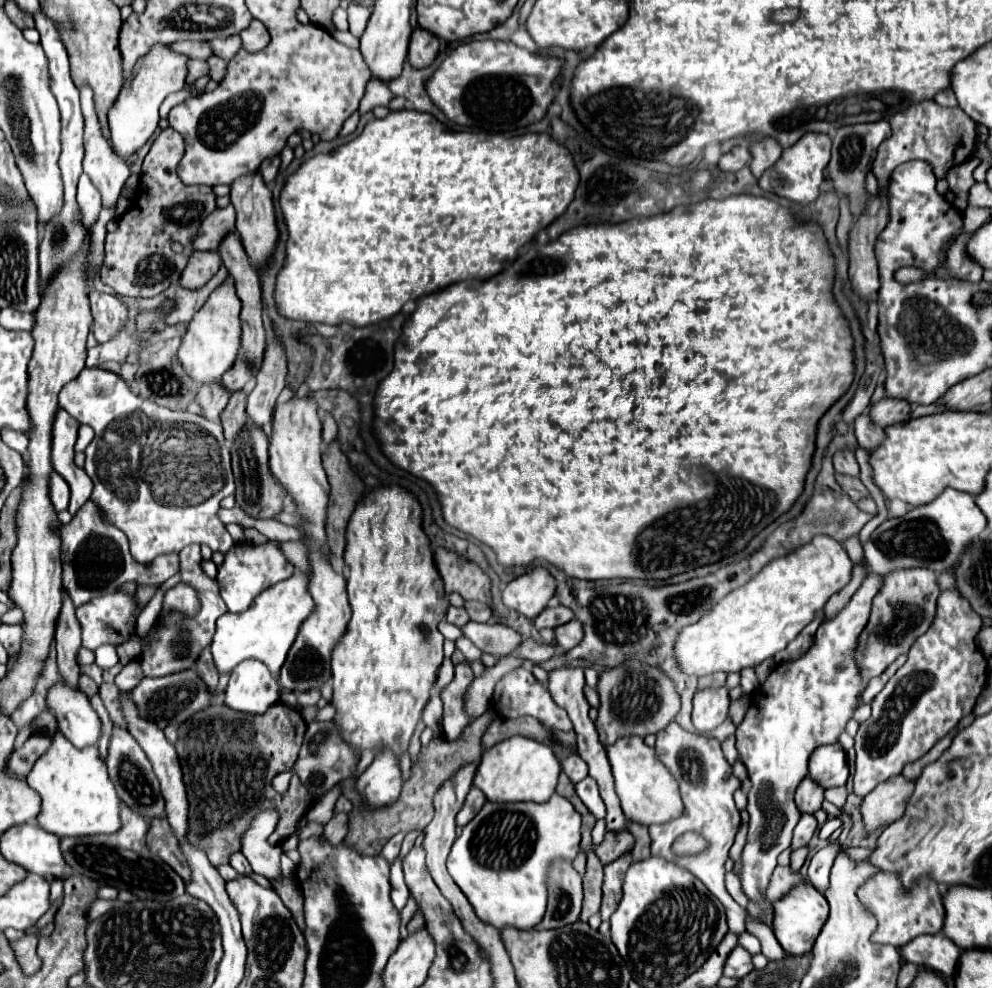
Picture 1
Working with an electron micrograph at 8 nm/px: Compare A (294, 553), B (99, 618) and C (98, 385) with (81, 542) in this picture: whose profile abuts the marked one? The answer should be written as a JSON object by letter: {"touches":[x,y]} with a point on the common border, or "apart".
{"A":"apart","B":{"touches":[97,597]},"C":{"touches":[127,537]}}

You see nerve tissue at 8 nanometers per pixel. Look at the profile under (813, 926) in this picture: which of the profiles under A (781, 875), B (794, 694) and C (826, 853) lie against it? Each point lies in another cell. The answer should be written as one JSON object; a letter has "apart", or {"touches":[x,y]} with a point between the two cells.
{"A":{"touches":[789,890]},"B":{"touches":[773,915]},"C":{"touches":[815,886]}}

